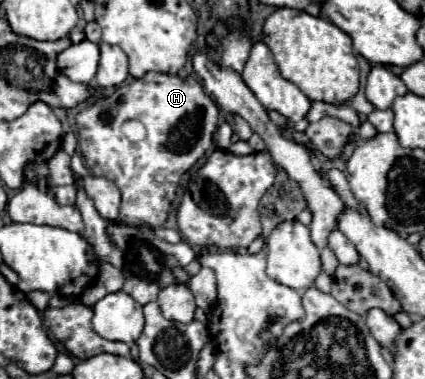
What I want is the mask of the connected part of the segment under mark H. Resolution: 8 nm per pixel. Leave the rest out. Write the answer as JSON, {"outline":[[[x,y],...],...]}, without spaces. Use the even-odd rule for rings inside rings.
{"outline":[[[149,71],[141,79],[117,87],[111,95],[97,99],[95,105],[77,115],[79,147],[89,171],[111,179],[121,191],[119,219],[135,225],[165,223],[175,189],[185,171],[189,171],[213,145],[219,109],[205,95],[201,83],[193,77]],[[137,119],[145,127],[145,137],[135,141],[119,129],[125,121]]]}

